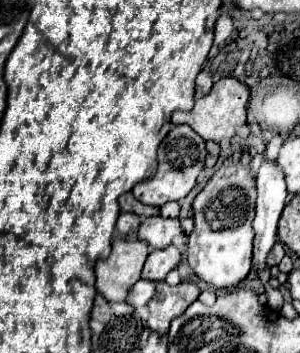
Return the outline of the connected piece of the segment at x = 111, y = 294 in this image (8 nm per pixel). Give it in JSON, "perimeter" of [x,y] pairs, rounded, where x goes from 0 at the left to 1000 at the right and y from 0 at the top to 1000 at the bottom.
{"perimeter":[[[377,680],[370,725],[317,754],[323,827],[363,856],[417,856],[430,822],[470,793],[470,765],[497,720],[477,680]]]}

